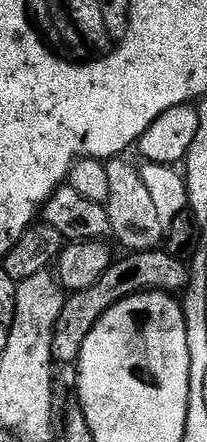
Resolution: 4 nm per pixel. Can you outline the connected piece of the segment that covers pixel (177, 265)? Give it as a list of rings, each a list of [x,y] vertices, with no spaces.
[[[167,249],[155,251],[134,251],[117,258],[85,291],[73,291],[62,305],[62,313],[58,313],[58,323],[54,325],[52,341],[52,357],[57,364],[75,364],[82,353],[82,345],[86,345],[86,337],[90,337],[90,329],[114,305],[118,305],[131,295],[141,295],[143,291],[164,291],[167,295],[184,292],[188,287],[189,264],[185,260],[174,257]]]

